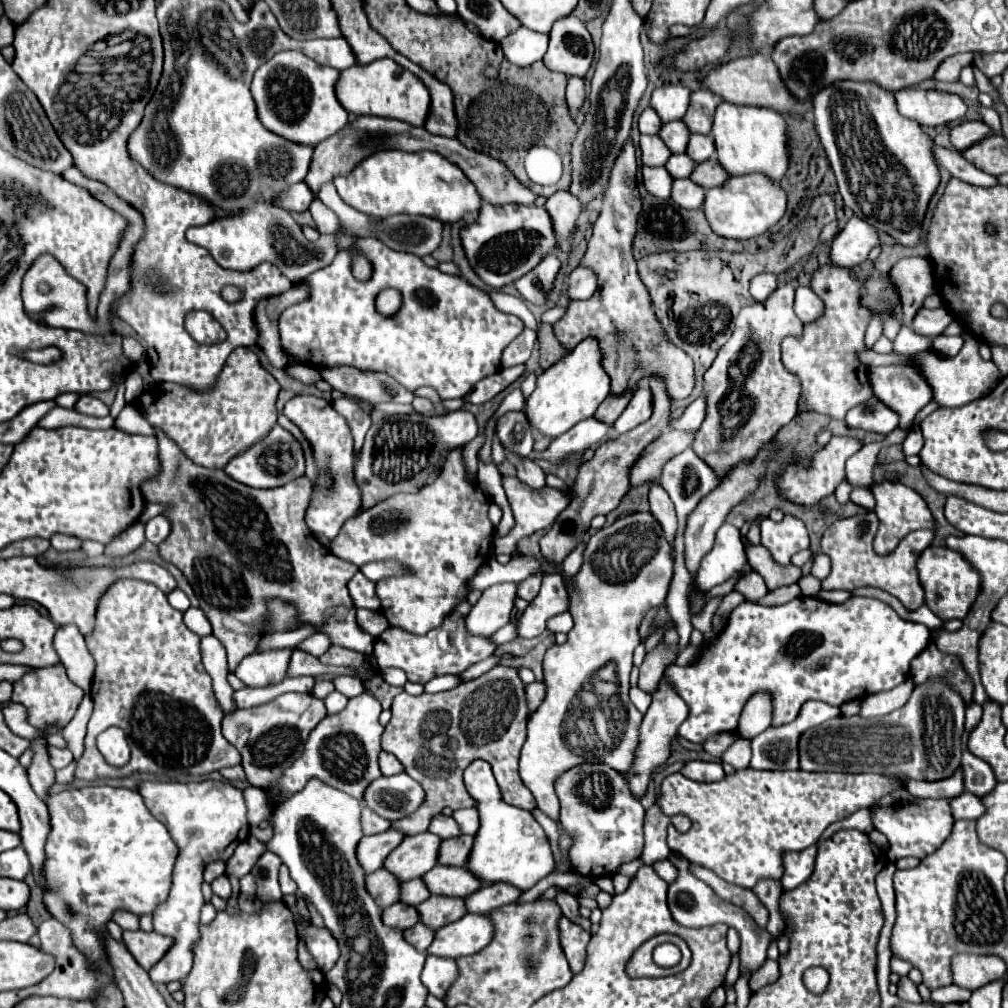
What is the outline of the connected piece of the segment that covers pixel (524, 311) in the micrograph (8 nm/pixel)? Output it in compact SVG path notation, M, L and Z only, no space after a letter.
M490 290L488 296L492 298L492 302L494 302L494 306L498 310L502 310L502 312L514 312L518 318L522 318L522 322L528 328L534 328L534 330L540 328L538 322L536 322L536 318L534 318L534 314L528 310L528 306L526 306L526 302L522 298L512 296L512 294L504 294L504 292L498 292L498 290Z

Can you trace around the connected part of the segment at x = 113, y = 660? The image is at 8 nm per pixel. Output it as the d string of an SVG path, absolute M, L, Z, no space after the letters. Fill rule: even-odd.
M118 580L102 598L100 598L100 606L98 606L98 612L96 612L96 626L94 626L94 632L90 636L86 636L86 644L88 644L88 650L90 654L94 656L96 660L96 672L94 672L94 678L92 678L92 688L90 688L90 696L92 696L92 702L94 702L94 712L92 712L92 718L88 722L88 732L86 732L86 738L84 738L84 754L82 758L78 760L78 768L76 768L76 778L82 778L82 780L96 780L96 778L120 778L120 776L130 776L132 772L154 772L154 774L166 774L166 770L170 772L170 776L202 776L202 774L208 774L208 772L214 772L214 770L222 770L226 766L236 766L240 764L240 754L238 750L234 750L234 746L230 746L230 742L226 742L226 738L222 736L220 732L220 722L222 722L222 708L218 704L218 700L214 698L214 692L212 692L212 678L208 676L208 672L204 670L202 666L202 660L200 660L200 638L190 632L182 620L182 612L174 610L166 598L166 594L156 588L154 584L150 582L142 582L142 580ZM110 726L118 726L124 730L126 734L126 740L128 740L128 746L130 746L130 760L116 768L116 766L110 766L106 764L104 756L98 752L96 748L96 736L100 732L104 732L106 728Z

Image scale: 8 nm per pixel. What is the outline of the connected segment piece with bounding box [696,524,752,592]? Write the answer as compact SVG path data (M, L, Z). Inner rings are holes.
M722 524L716 532L714 548L700 562L696 584L700 590L708 592L710 588L732 578L736 570L742 570L746 574L752 568L746 562L746 552L738 530L732 524Z

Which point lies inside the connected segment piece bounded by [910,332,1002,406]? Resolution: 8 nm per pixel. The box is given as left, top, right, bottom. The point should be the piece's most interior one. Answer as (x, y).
(956, 381)

